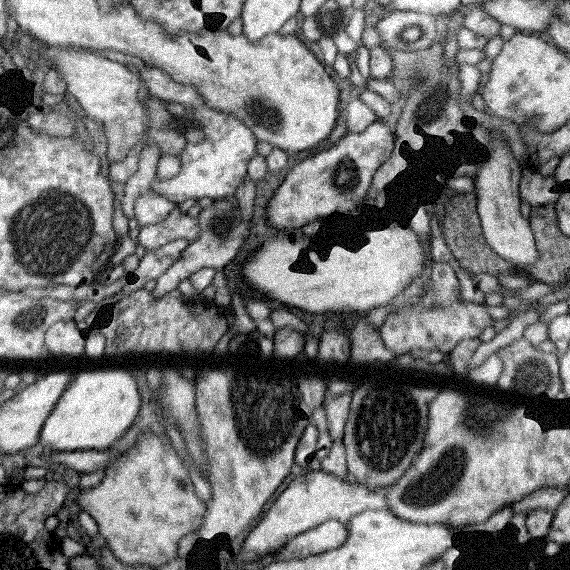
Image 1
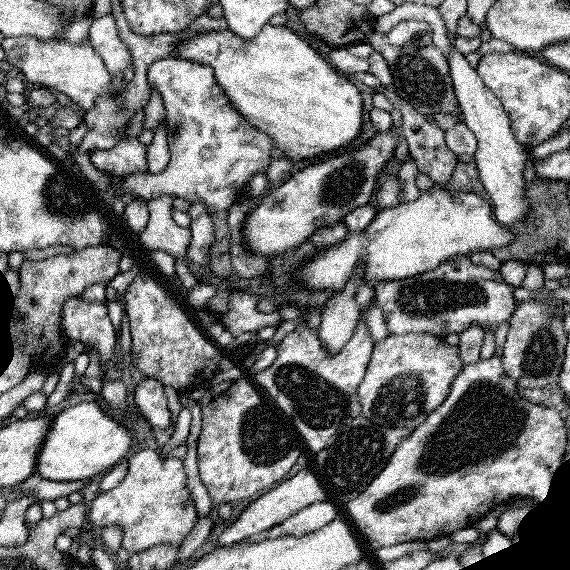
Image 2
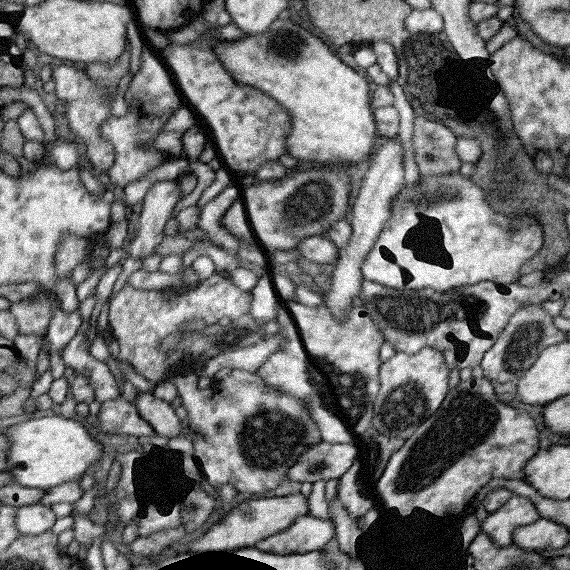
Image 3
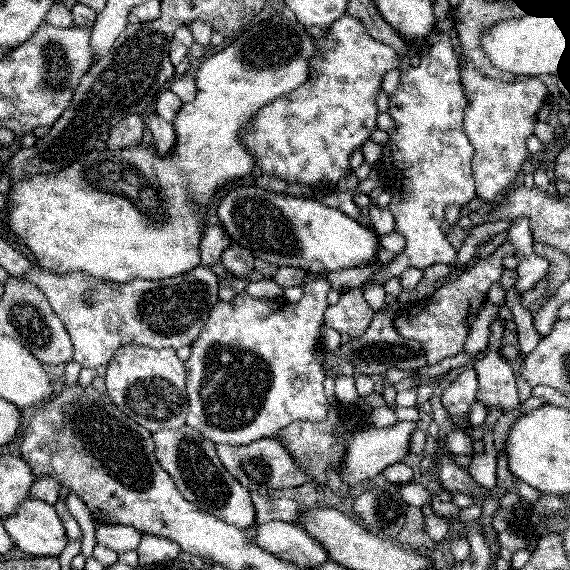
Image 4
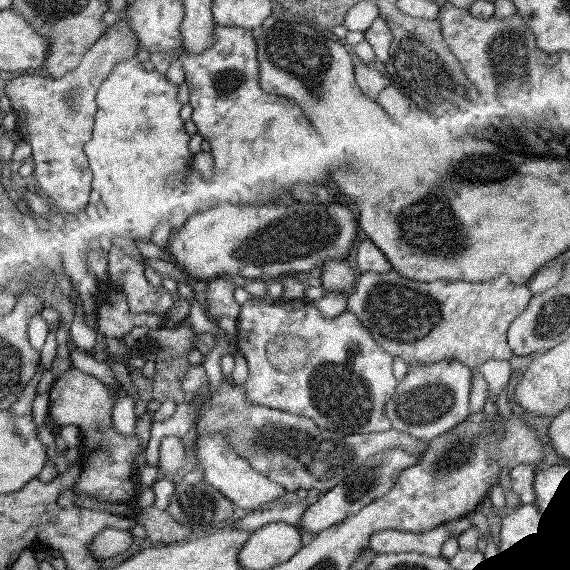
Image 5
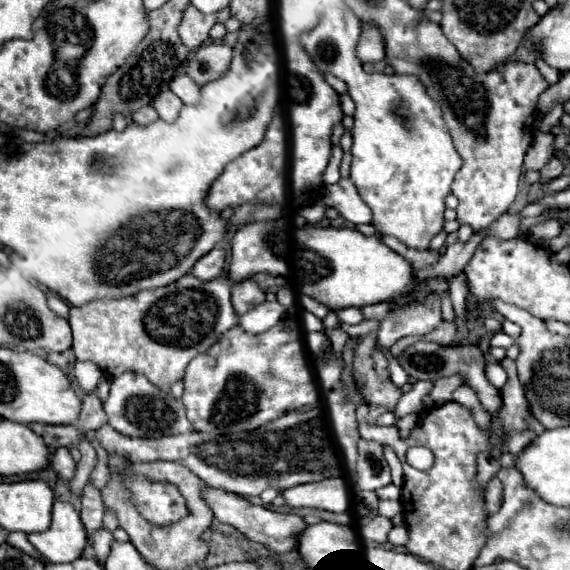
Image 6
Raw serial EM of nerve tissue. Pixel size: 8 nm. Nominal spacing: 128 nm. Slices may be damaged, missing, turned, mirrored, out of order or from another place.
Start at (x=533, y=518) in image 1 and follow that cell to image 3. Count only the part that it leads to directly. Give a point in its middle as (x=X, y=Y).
(x=498, y=497)

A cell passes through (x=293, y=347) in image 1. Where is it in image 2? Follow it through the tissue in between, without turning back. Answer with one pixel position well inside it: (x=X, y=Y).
(x=267, y=358)

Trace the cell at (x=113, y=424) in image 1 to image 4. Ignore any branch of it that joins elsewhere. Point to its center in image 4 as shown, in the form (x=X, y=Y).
(x=549, y=449)

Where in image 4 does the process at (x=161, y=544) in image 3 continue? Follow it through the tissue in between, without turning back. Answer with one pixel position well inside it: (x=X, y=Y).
(x=412, y=535)

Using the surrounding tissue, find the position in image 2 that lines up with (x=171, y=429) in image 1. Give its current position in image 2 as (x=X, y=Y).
(x=182, y=452)

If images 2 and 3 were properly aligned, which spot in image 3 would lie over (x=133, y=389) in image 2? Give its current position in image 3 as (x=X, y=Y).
(x=122, y=397)

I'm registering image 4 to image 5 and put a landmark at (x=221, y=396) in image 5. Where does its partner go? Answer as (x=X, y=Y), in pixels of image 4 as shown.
(x=351, y=403)

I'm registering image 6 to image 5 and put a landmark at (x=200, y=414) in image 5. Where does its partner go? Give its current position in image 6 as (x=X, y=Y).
(x=346, y=427)

